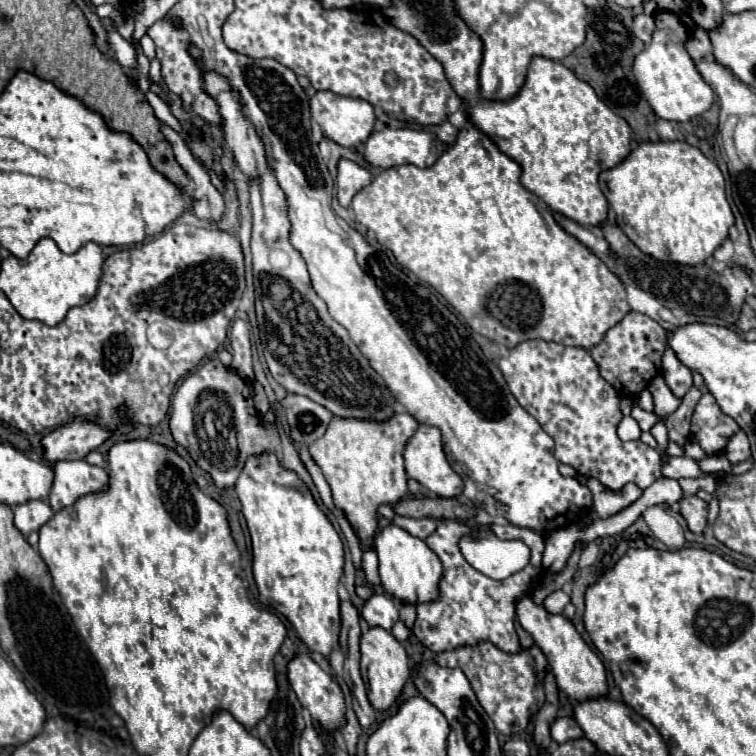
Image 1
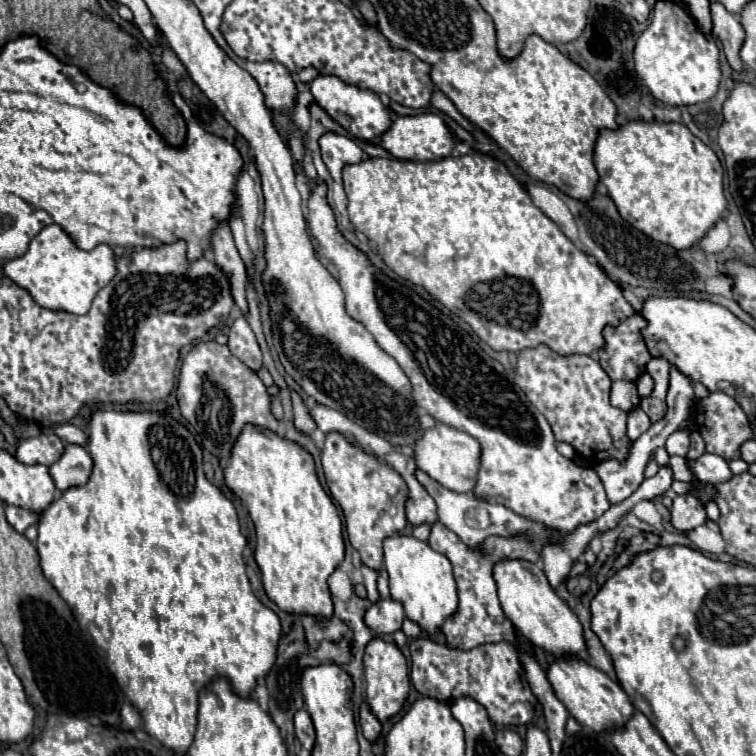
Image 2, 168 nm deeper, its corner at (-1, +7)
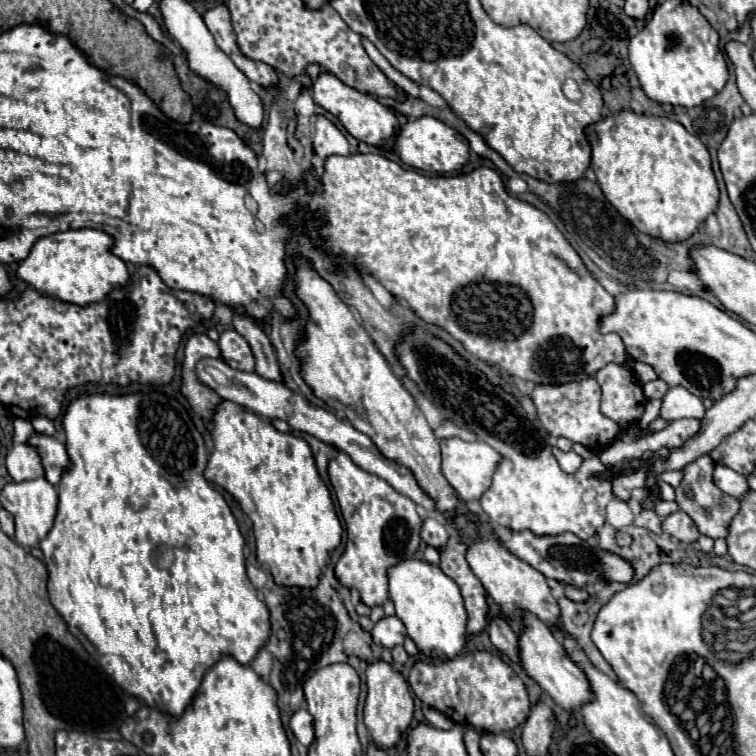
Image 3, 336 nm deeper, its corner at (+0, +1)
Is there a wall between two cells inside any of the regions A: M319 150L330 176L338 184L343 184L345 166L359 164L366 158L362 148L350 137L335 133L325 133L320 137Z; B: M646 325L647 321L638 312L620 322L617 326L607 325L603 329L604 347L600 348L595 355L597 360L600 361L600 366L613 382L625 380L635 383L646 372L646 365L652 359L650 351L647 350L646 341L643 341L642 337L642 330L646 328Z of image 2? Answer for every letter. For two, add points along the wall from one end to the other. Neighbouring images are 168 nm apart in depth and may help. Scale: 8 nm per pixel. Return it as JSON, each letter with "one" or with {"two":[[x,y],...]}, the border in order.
{"A":"one","B":"one"}

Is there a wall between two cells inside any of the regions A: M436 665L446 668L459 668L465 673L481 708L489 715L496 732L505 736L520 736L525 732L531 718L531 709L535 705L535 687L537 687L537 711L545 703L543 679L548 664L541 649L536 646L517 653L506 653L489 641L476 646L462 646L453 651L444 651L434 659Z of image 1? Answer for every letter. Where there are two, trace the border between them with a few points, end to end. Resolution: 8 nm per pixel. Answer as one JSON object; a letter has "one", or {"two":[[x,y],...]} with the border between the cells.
{"A":"one"}

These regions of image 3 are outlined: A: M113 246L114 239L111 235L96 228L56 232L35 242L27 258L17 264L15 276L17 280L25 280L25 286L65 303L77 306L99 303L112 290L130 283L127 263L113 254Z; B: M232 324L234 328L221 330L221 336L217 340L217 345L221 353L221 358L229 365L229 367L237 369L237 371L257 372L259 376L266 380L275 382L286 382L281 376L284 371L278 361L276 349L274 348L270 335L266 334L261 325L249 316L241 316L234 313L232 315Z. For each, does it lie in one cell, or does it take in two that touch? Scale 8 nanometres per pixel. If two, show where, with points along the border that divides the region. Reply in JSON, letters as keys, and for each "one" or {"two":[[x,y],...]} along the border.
{"A":"one","B":{"two":[[233,329],[250,347],[255,363],[254,371]]}}

